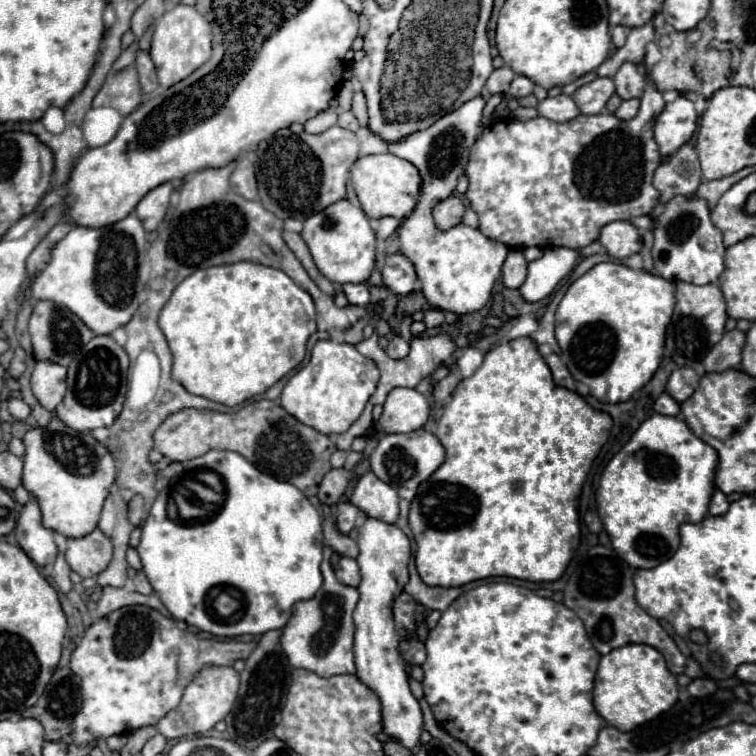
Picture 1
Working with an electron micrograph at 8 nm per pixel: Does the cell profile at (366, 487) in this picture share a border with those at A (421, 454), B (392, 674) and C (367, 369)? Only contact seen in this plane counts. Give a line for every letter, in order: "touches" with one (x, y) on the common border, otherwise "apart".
A: touches (382, 479)
B: touches (380, 519)
C: apart

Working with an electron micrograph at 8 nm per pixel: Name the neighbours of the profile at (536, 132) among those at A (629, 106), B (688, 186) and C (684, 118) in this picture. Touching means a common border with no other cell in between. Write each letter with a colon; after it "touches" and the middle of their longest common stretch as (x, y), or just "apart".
A: touches (632, 117)
B: touches (653, 182)
C: touches (653, 131)

